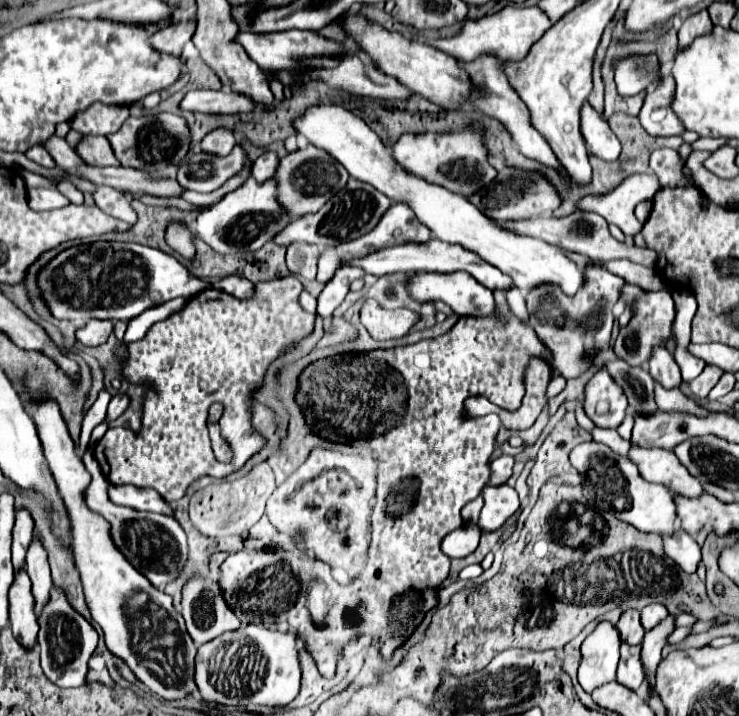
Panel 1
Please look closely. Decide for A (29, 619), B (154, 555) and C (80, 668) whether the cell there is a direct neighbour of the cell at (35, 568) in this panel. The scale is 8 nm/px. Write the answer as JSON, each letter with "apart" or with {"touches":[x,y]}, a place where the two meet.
{"A":{"touches":[31,590]},"B":"apart","C":{"touches":[47,601]}}

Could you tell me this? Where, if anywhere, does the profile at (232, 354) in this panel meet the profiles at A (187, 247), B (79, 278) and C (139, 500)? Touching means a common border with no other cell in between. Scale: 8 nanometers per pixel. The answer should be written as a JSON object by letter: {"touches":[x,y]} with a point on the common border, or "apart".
{"A":"apart","B":{"touches":[198,293]},"C":{"touches":[143,486]}}

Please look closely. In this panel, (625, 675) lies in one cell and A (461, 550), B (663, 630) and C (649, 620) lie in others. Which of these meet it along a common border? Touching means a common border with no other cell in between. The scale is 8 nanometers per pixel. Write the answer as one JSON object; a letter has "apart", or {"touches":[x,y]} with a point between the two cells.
{"A":"apart","B":{"touches":[642,665]},"C":"apart"}

